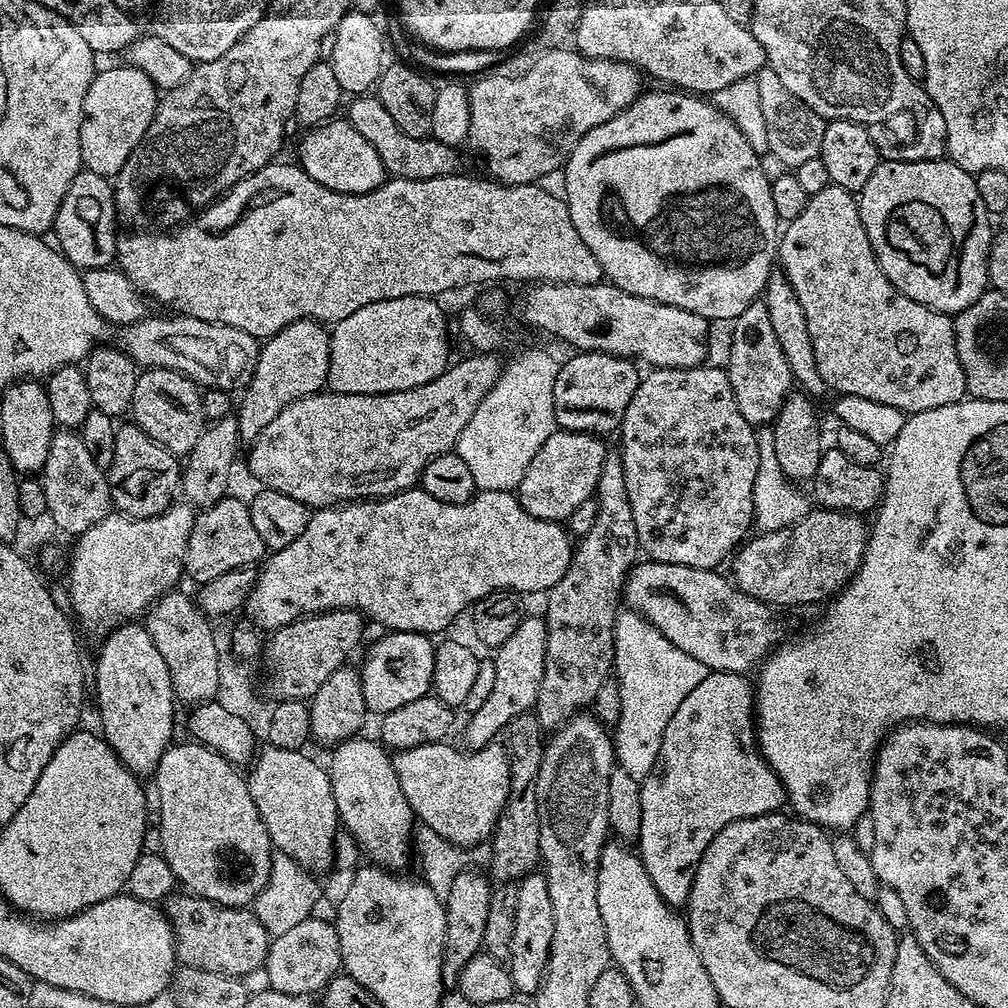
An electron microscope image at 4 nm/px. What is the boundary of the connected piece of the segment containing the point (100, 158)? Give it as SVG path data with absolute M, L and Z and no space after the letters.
M131 66L123 67L101 67L97 71L95 78L90 82L90 90L86 90L84 117L80 131L83 167L89 172L109 178L114 178L119 174L122 166L126 166L126 158L130 158L130 154L144 141L144 135L154 118L158 103L156 83L148 78L142 70Z

